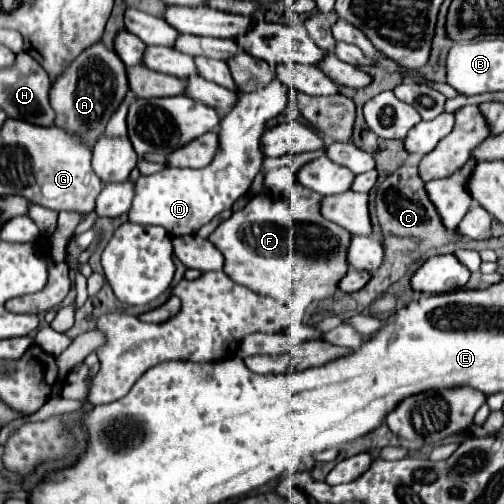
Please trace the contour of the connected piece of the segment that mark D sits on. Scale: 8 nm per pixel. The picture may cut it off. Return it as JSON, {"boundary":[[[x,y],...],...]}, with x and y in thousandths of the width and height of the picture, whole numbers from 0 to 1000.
{"boundary":[[[542,159],[530,175],[478,187],[470,210],[438,238],[435,250],[435,306],[423,321],[399,337],[367,337],[327,329],[319,341],[300,349],[276,349],[268,361],[272,385],[256,417],[256,440],[268,444],[312,444],[323,448],[339,468],[387,464],[399,448],[419,440],[435,421],[462,409],[462,401],[482,389],[502,353],[514,345],[522,325],[518,266],[526,242],[554,230],[577,194],[577,175],[562,163]]]}

